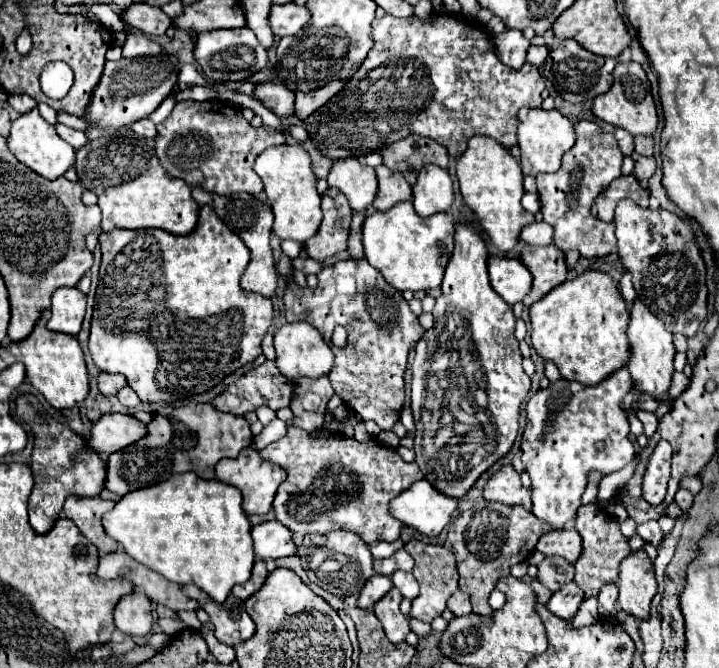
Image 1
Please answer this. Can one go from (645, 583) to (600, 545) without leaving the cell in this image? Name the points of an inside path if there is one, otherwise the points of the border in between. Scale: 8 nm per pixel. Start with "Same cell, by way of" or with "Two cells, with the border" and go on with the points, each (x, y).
Two cells, with the border (616, 583), (619, 575), (620, 563), (626, 557), (628, 557), (628, 555), (630, 555), (631, 552)

